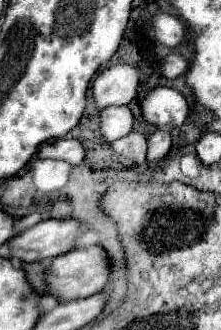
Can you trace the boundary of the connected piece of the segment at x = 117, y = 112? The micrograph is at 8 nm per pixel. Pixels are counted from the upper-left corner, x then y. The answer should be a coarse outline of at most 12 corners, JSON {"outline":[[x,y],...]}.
{"outline":[[129,107],[101,111],[101,135],[113,143],[133,131]]}

